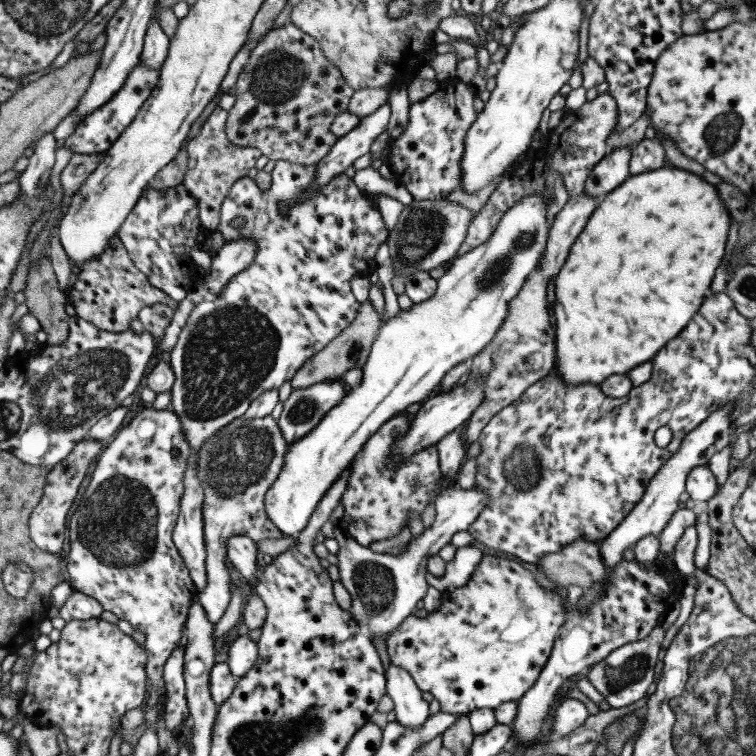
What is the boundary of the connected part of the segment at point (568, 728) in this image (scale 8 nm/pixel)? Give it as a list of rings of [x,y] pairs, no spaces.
[[[565,699],[554,710],[551,736],[554,738],[567,736],[575,728],[582,726],[590,715],[584,702],[576,699]]]

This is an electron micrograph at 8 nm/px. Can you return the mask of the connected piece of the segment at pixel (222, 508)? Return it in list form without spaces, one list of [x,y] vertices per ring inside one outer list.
[[[268,415],[258,419],[234,419],[198,451],[198,479],[202,481],[204,494],[202,517],[207,573],[206,587],[198,590],[198,598],[210,623],[216,624],[220,620],[232,594],[232,578],[226,567],[226,539],[242,534],[258,542],[264,538],[285,536],[268,518],[264,503],[270,485],[282,471],[287,448],[277,420]]]

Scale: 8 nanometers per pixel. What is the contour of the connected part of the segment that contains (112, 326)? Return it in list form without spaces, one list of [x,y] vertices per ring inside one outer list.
[[[114,236],[106,250],[98,258],[73,269],[72,279],[66,290],[69,304],[76,309],[77,317],[89,321],[98,330],[105,332],[125,332],[130,329],[132,319],[140,310],[154,304],[166,304],[177,310],[180,303],[173,300],[162,289],[156,288],[147,276],[132,262],[122,241]]]

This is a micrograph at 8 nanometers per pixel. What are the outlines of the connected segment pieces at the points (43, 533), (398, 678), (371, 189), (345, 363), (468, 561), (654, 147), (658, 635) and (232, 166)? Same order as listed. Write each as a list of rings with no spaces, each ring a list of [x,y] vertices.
[[[86,438],[64,460],[58,462],[58,464],[49,470],[46,477],[46,484],[43,488],[42,498],[34,507],[28,523],[30,538],[38,548],[52,554],[56,554],[56,552],[62,550],[64,540],[66,540],[68,510],[72,508],[74,498],[78,496],[78,489],[82,484],[82,480],[88,474],[88,468],[100,456],[102,446],[104,446],[104,442]]]
[[[390,664],[384,672],[386,694],[393,700],[395,721],[418,730],[430,716],[429,702],[422,698],[422,691],[403,668]]]
[[[371,166],[357,170],[352,180],[362,191],[376,195],[386,194],[386,196],[394,197],[398,202],[402,202],[403,205],[410,204],[414,199],[412,193],[404,186],[400,186],[393,180],[385,179],[380,175],[378,169]]]
[[[368,300],[361,304],[358,315],[337,338],[334,338],[322,351],[317,352],[310,358],[290,380],[293,390],[306,388],[323,381],[342,379],[350,369],[363,368],[374,340],[377,338],[378,330],[382,322],[378,314]]]
[[[474,545],[459,547],[454,558],[446,563],[444,577],[437,578],[426,572],[426,581],[443,594],[445,591],[464,586],[472,577],[474,568],[480,564],[483,556],[482,551]]]
[[[642,139],[633,147],[630,156],[629,171],[631,175],[642,174],[650,170],[658,170],[666,163],[666,152],[658,139]]]
[[[658,624],[646,638],[624,644],[613,650],[604,660],[586,669],[583,675],[600,694],[604,695],[604,700],[610,704],[611,708],[622,708],[622,706],[636,703],[646,696],[650,684],[656,682],[659,677],[661,663],[658,654],[660,654],[660,644],[662,644],[664,636],[665,631],[662,625]]]
[[[216,107],[205,120],[200,133],[186,144],[188,152],[188,166],[183,184],[190,196],[198,202],[198,218],[203,228],[215,231],[220,224],[221,204],[226,198],[230,187],[240,178],[246,176],[250,168],[254,168],[256,160],[263,154],[258,148],[238,146],[232,144],[226,136],[225,128],[228,111]]]

